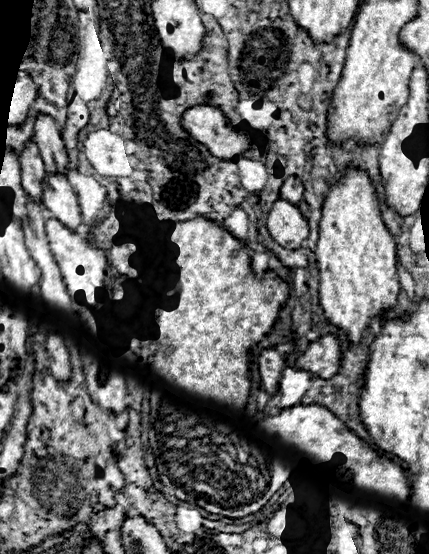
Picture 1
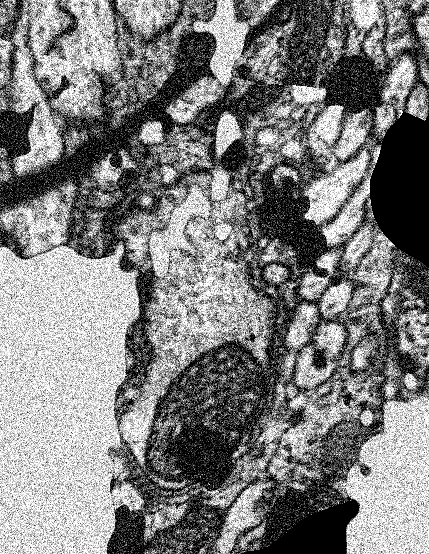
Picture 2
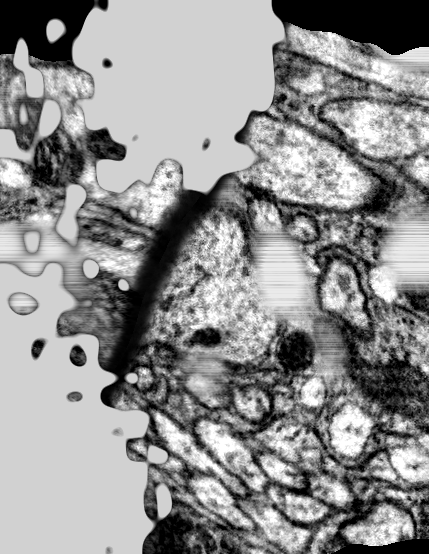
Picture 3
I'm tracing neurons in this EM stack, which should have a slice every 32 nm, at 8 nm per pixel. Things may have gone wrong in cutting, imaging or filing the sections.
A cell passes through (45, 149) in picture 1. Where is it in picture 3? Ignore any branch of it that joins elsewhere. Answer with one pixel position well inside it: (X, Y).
(323, 487)

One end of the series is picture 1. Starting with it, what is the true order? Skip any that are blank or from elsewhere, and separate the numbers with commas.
1, 2, 3

